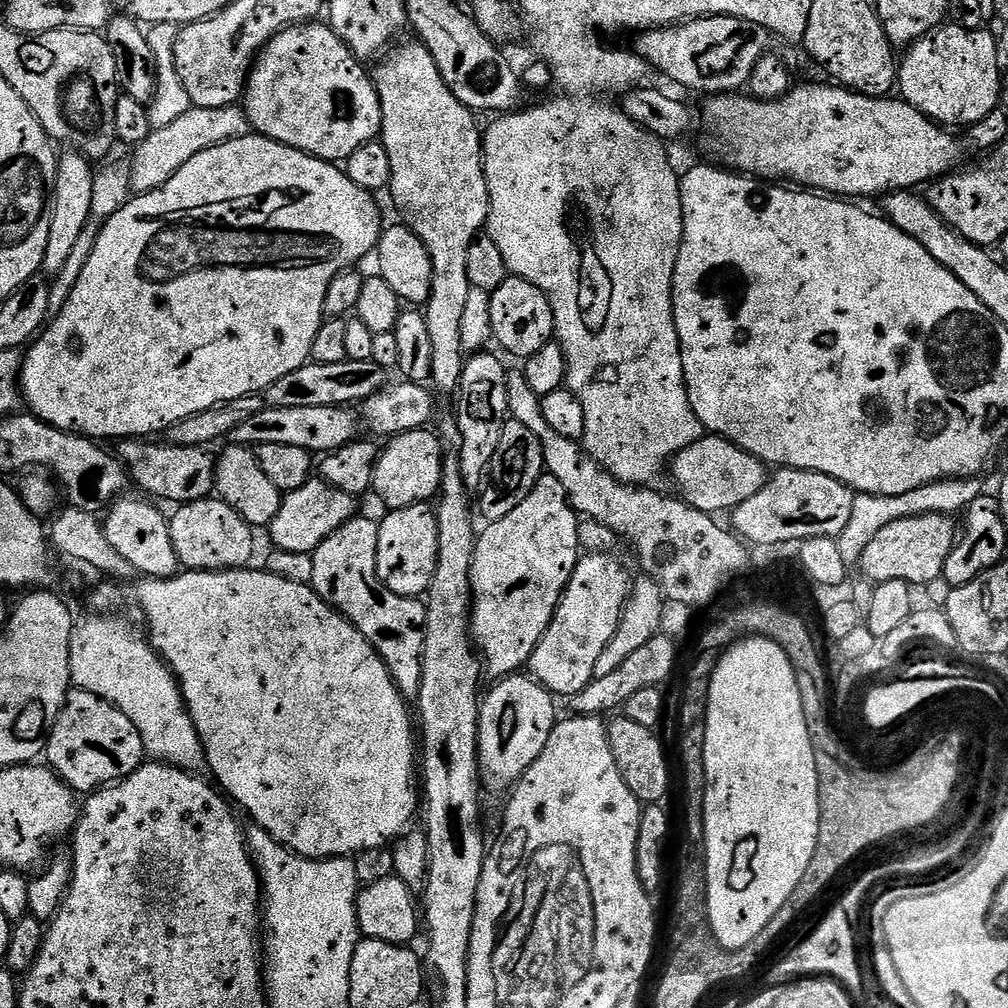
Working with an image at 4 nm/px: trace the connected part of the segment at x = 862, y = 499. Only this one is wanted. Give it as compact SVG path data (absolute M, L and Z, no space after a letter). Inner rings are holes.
M976 478L939 480L897 496L875 496L865 492L854 495L854 510L850 510L850 522L846 522L846 530L842 530L842 534L836 540L838 550L842 550L842 562L850 566L859 565L862 550L866 550L874 534L878 534L878 530L883 530L885 526L890 526L890 522L898 522L902 518L914 518L922 514L952 516L963 513L982 495L980 482Z

